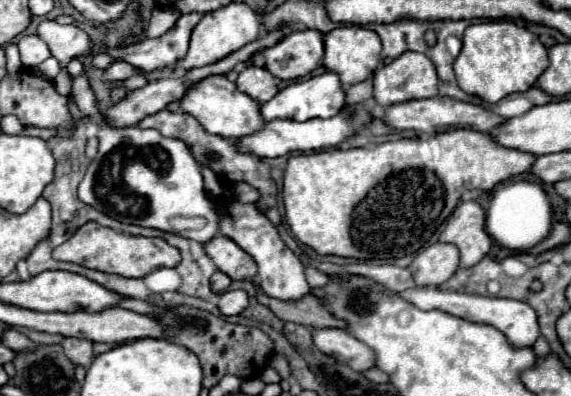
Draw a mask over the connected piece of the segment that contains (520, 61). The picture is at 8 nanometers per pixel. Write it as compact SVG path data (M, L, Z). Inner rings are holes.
M505 19L469 25L463 35L463 49L453 65L459 87L487 103L497 103L517 91L527 91L547 67L547 49L541 45L539 37L527 27Z

